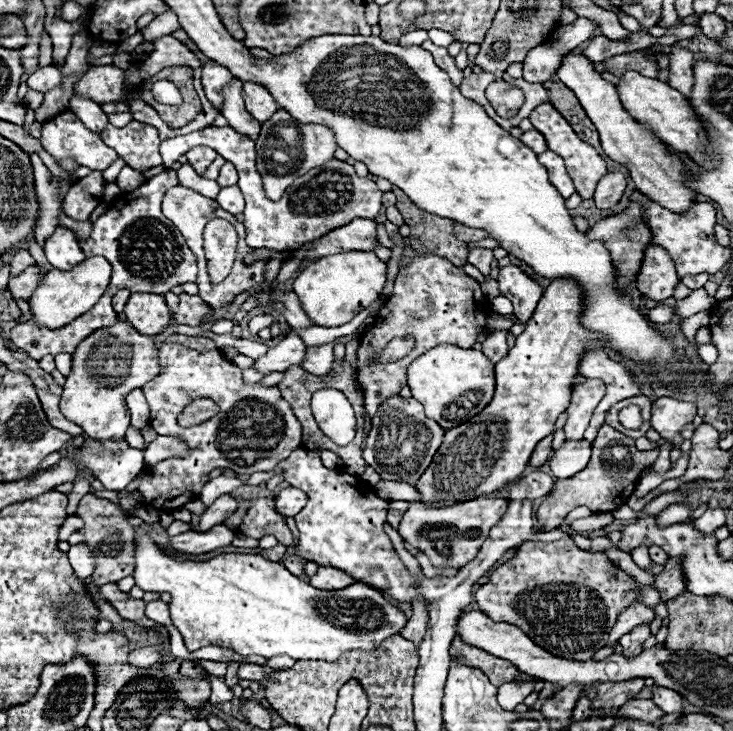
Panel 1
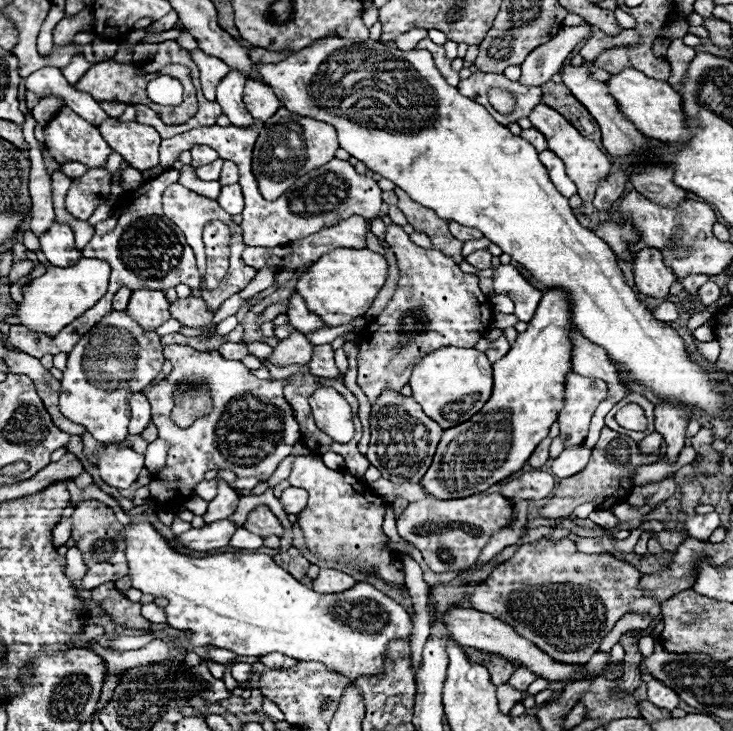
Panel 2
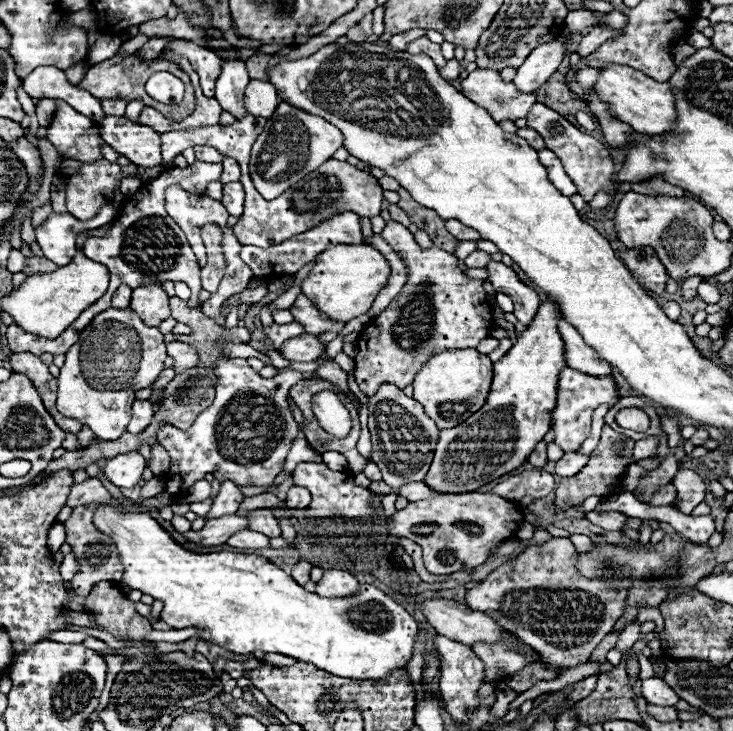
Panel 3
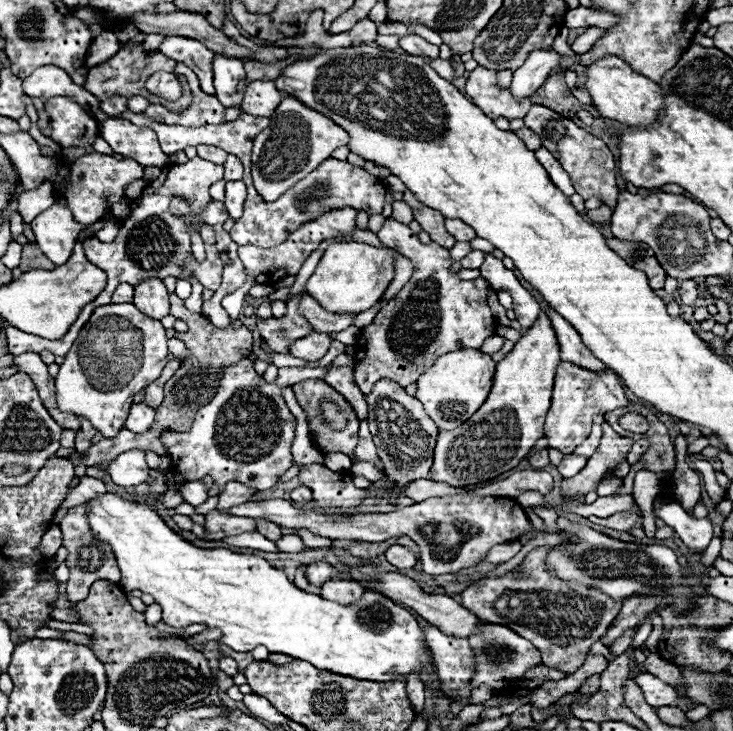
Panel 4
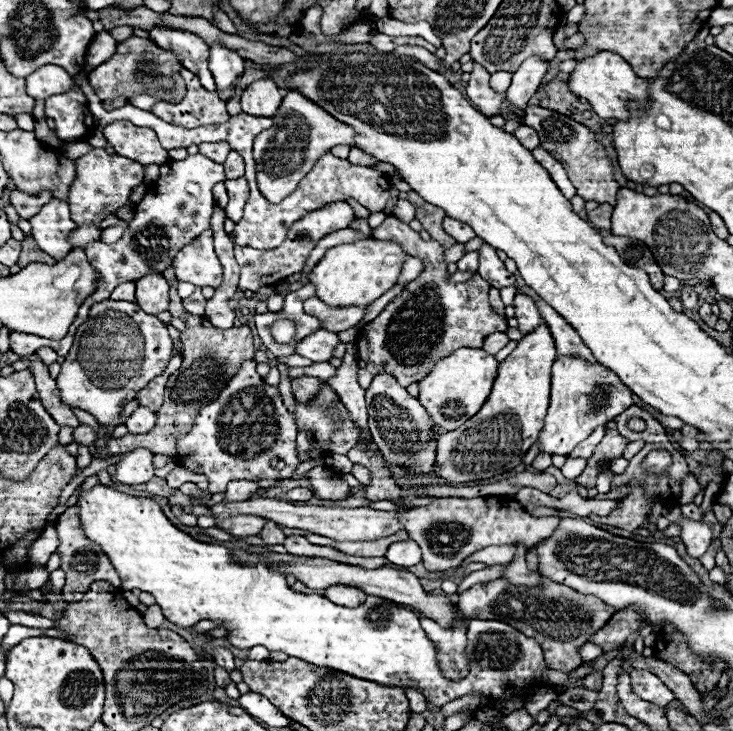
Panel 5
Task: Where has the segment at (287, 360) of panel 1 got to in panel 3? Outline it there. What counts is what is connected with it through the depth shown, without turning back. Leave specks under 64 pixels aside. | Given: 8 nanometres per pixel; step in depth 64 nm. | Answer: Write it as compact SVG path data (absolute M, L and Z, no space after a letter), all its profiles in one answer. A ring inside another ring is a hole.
M302 334L300 338L290 338L284 342L282 356L292 362L314 362L318 360L326 350L326 342L322 342L314 334Z

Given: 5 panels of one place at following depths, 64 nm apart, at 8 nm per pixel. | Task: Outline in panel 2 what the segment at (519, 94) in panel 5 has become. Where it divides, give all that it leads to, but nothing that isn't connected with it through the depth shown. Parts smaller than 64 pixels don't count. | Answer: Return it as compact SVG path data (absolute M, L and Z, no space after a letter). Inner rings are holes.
M590 24L574 26L574 28L564 26L560 30L560 34L556 34L550 42L532 50L532 54L528 54L528 58L522 64L520 84L528 86L528 88L546 84L556 72L560 72L560 66L564 64L564 60L572 52L572 48L580 40L590 36L590 30L592 30Z

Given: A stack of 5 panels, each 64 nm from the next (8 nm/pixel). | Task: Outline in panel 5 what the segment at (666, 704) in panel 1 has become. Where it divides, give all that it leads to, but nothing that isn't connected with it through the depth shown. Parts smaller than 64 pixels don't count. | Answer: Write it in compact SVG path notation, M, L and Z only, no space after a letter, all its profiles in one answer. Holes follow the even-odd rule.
M632 670L630 682L632 682L632 692L646 702L656 702L658 706L666 706L668 702L674 700L674 694L660 682L658 676L654 676L648 670Z

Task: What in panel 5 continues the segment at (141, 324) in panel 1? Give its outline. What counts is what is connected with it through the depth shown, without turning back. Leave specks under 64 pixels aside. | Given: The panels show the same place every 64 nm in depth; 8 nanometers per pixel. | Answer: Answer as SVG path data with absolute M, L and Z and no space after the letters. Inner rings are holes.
M150 272L136 280L136 302L142 310L148 310L148 314L158 314L168 310L168 290L166 278L158 272Z

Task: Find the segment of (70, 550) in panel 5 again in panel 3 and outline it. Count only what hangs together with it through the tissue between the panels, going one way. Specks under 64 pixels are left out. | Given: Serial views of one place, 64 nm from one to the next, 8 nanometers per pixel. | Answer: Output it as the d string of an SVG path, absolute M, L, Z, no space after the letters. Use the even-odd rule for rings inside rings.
M86 504L86 506L76 506L70 514L70 518L64 522L64 528L66 528L66 542L72 546L72 552L80 564L80 570L74 574L74 578L70 580L70 590L76 594L76 596L88 596L92 586L102 582L102 580L110 580L110 582L120 582L122 578L122 564L120 564L120 558L118 558L118 550L112 542L112 538L100 534L96 530L96 526L92 524L92 518L94 518L94 510L96 510L96 504Z

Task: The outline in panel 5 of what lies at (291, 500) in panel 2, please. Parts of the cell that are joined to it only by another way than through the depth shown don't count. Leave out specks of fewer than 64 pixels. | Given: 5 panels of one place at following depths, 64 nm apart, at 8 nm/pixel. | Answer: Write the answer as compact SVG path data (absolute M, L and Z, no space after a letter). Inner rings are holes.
M292 488L292 490L288 490L286 496L290 502L306 502L312 498L312 492L308 488Z

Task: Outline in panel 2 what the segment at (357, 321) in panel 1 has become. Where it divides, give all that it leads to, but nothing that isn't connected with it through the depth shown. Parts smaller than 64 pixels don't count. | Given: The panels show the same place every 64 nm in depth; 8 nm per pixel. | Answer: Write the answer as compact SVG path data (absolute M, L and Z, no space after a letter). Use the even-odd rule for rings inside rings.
M346 324L346 326L338 326L338 328L320 328L320 330L316 330L316 332L310 332L308 334L308 340L312 342L312 344L330 344L332 340L336 340L338 336L342 336L344 332L348 332L348 330L352 330L352 324Z

